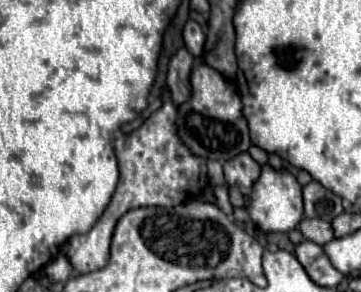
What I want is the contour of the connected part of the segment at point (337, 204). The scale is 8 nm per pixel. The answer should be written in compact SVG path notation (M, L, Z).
M311 181L303 187L303 205L305 205L305 217L319 217L333 221L337 215L343 213L341 197L333 191L325 189L319 181Z

